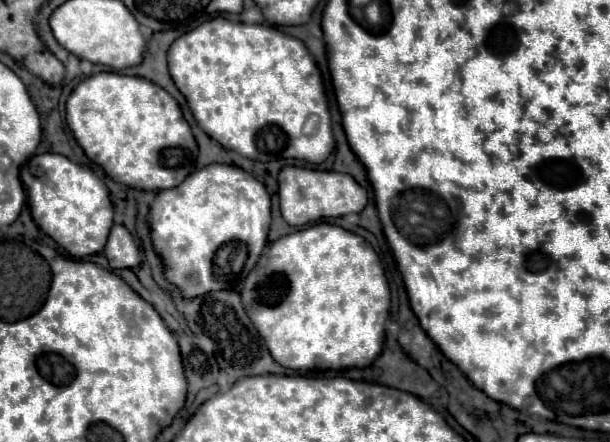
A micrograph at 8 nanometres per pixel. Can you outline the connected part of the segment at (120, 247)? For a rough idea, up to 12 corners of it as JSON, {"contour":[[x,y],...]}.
{"contour":[[123,224],[111,228],[109,266],[137,268],[139,248]]}

